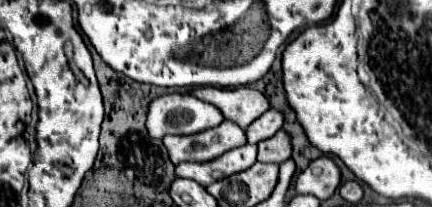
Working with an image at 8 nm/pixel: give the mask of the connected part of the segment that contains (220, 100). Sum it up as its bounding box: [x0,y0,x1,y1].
[189,86,269,130]

